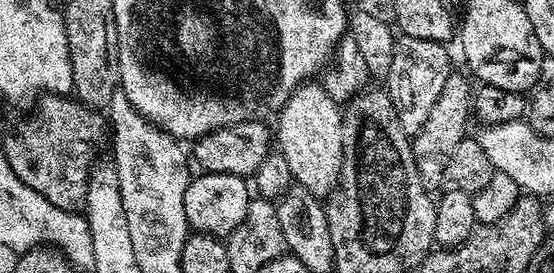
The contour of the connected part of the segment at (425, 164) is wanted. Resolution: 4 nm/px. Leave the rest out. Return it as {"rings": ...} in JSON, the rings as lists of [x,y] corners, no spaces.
{"rings":[[[453,74],[447,79],[445,90],[441,90],[441,98],[437,98],[437,102],[433,102],[433,110],[429,110],[425,126],[421,126],[421,130],[411,141],[413,162],[417,166],[421,182],[428,190],[435,190],[435,187],[438,189],[442,185],[445,166],[453,150],[457,150],[457,142],[468,135],[467,118],[471,118],[473,114],[473,87],[471,88],[472,81],[464,76]]]}

